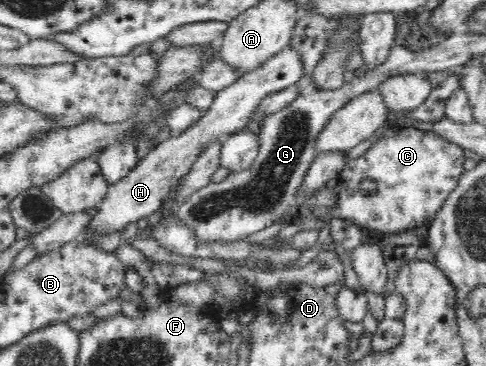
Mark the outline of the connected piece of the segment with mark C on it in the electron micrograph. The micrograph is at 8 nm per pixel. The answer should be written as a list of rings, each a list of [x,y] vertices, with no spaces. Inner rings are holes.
[[[395,124],[392,128],[383,128],[380,134],[381,137],[372,143],[371,147],[366,150],[364,154],[352,160],[346,161],[346,165],[343,167],[338,177],[337,186],[339,186],[340,191],[338,194],[337,204],[336,207],[331,208],[330,216],[332,218],[336,217],[340,219],[349,219],[352,221],[352,223],[358,225],[362,229],[371,232],[373,235],[376,233],[391,234],[401,232],[422,224],[430,225],[431,221],[435,218],[436,215],[438,215],[438,211],[442,209],[444,200],[449,196],[451,191],[454,191],[454,188],[458,185],[460,176],[464,173],[463,163],[465,158],[463,148],[458,144],[446,141],[445,139],[438,137],[435,133],[417,129],[414,126],[406,127]],[[366,179],[370,179],[376,183],[376,193],[366,195],[366,193],[361,192],[360,184]]]

